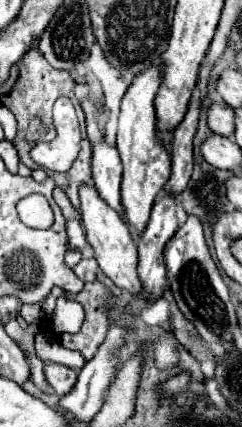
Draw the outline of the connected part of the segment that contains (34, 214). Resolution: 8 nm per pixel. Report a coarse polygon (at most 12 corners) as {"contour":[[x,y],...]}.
{"contour":[[31,194],[17,204],[19,218],[48,229],[53,211],[45,196]]}

